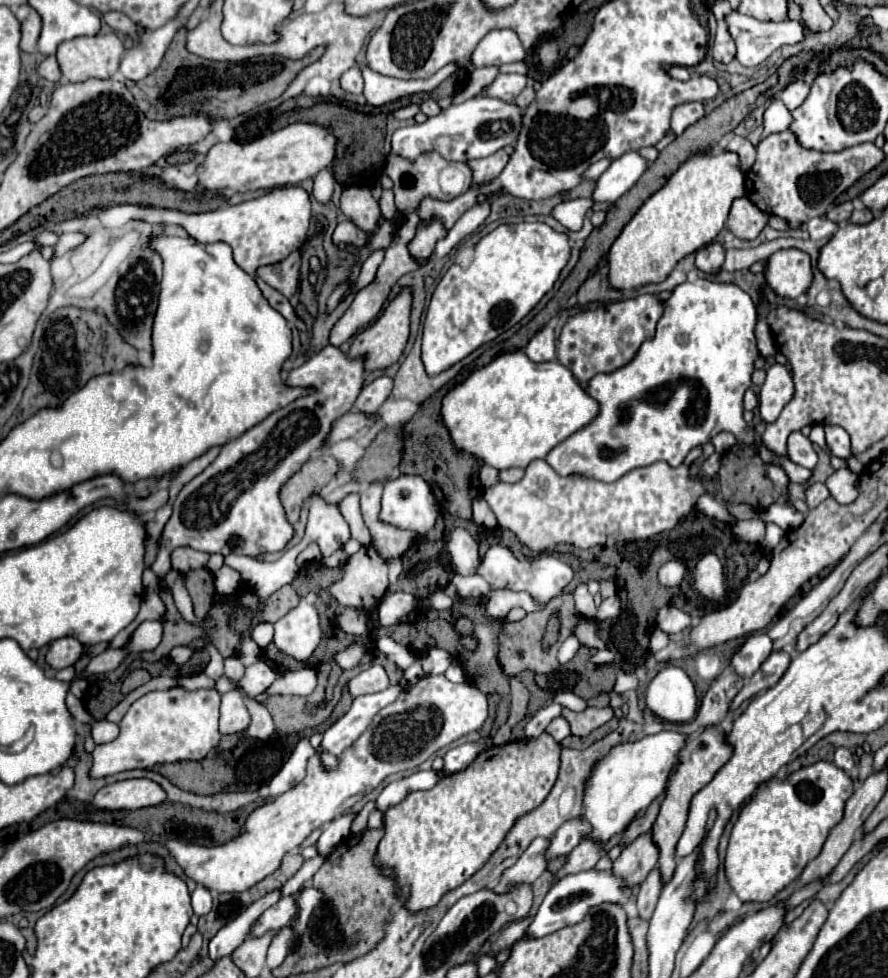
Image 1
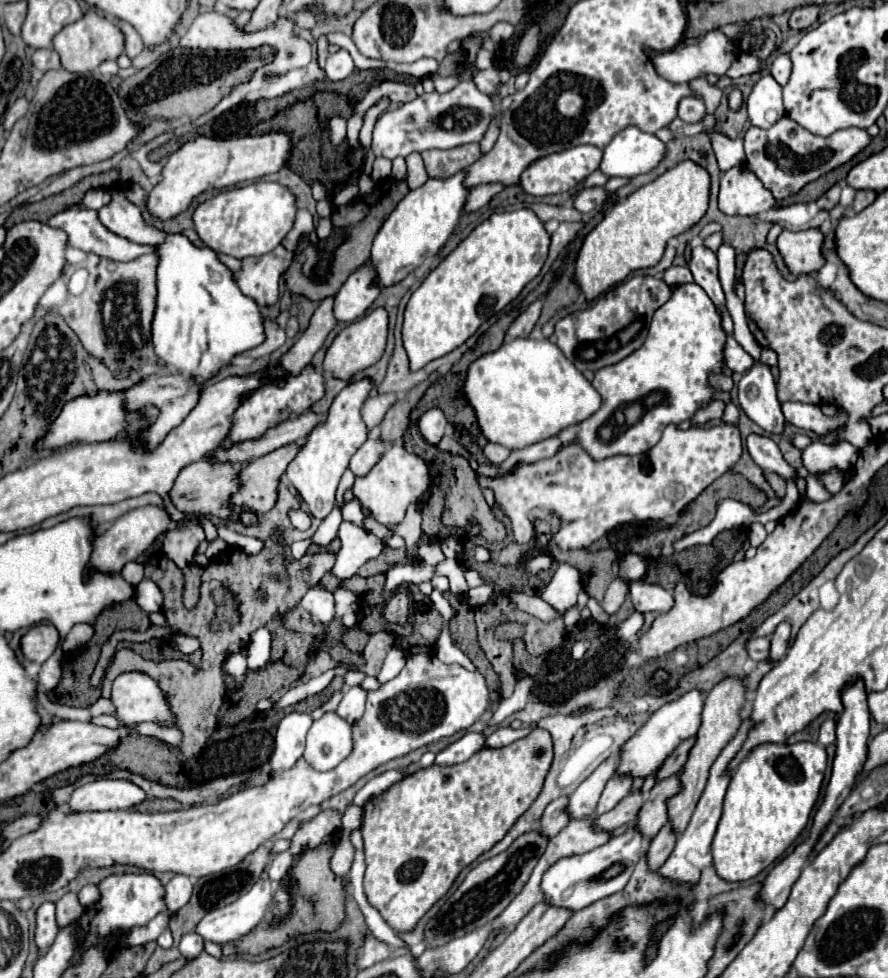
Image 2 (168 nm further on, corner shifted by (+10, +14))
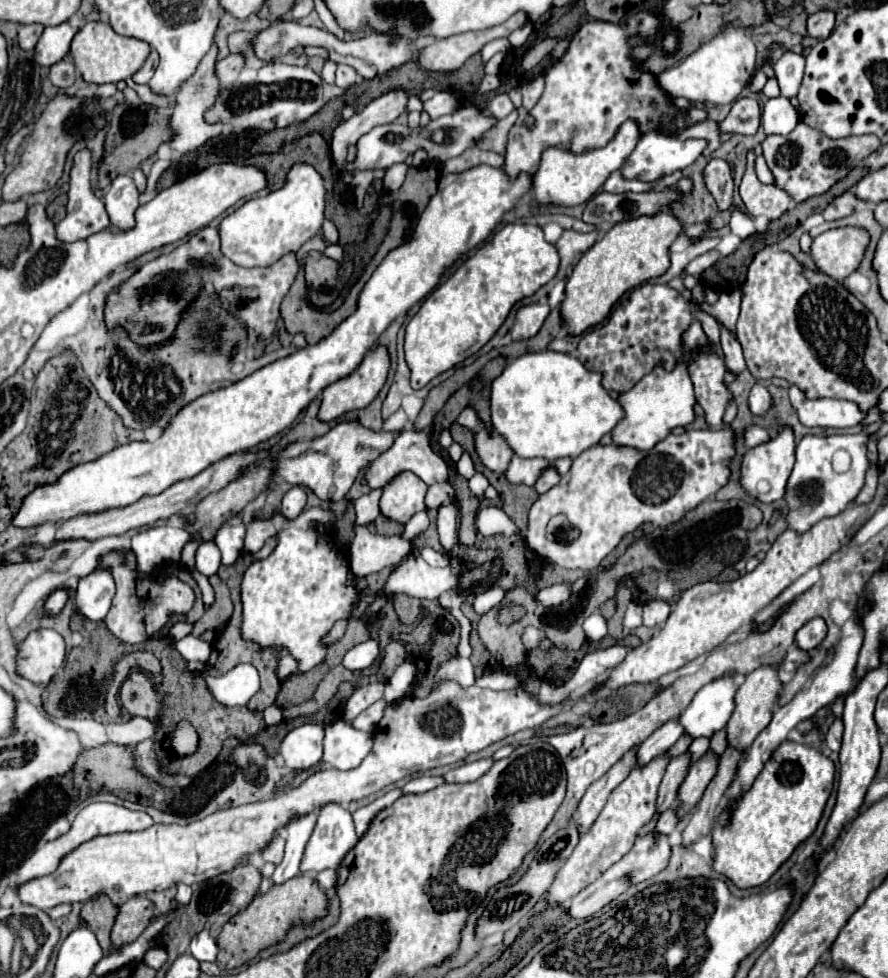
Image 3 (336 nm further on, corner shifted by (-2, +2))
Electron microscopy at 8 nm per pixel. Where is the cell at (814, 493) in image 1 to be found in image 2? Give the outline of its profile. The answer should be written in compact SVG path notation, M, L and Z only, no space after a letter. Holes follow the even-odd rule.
M750 434L746 438L746 446L748 452L752 456L752 460L762 468L762 470L770 470L780 474L784 480L794 480L796 472L784 462L782 452L778 450L778 446L774 444L774 440L770 436L760 436L760 434Z

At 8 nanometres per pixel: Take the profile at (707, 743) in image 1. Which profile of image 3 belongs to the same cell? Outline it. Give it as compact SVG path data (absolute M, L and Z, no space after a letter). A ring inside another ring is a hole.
M762 666L744 678L744 682L740 684L740 688L736 690L736 696L734 696L734 704L736 704L734 712L726 724L730 748L736 748L738 752L746 752L750 748L750 744L754 742L754 738L770 724L770 718L772 718L770 708L776 702L778 688L780 688L778 666Z

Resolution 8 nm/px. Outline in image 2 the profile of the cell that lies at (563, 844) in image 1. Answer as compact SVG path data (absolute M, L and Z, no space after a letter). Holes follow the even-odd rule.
M620 752L612 754L606 758L576 790L570 794L570 804L568 804L568 814L572 818L584 818L590 816L596 810L600 792L604 790L604 784L614 776L614 772L620 766Z

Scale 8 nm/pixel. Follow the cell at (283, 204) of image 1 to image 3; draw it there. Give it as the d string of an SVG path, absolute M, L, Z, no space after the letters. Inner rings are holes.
M296 164L288 172L286 184L280 190L274 190L274 192L270 192L266 196L252 198L252 200L244 202L238 210L228 214L220 222L220 228L218 228L220 240L222 240L220 250L224 252L224 256L228 256L228 260L232 260L238 266L266 268L266 266L272 266L276 260L280 260L284 254L298 252L298 248L306 240L314 238L320 232L322 222L324 222L324 184L322 184L322 178L310 164Z

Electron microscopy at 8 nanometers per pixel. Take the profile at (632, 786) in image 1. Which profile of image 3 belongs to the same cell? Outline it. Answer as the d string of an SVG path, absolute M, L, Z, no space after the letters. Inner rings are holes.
M724 676L706 684L678 716L684 732L692 738L710 738L714 732L722 730L734 710L734 692L734 676Z

